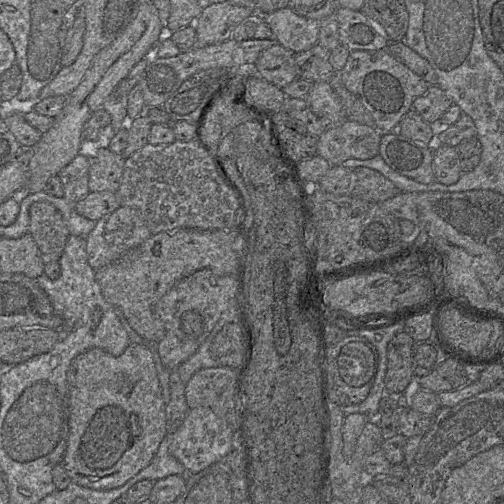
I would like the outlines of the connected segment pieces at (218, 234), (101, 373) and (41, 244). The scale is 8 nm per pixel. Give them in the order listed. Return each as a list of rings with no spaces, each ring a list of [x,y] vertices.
[[[240,227],[232,230],[173,229],[151,235],[116,261],[95,270],[96,279],[105,300],[124,314],[135,332],[149,344],[157,344],[165,336],[165,327],[154,313],[155,303],[179,281],[201,269],[210,269],[220,276],[233,276],[237,281],[246,245],[247,238]]]
[[[130,343],[119,356],[100,348],[76,356],[67,371],[69,433],[61,465],[72,482],[95,490],[123,486],[147,467],[167,434],[164,403],[152,350]]]
[[[47,201],[30,206],[28,234],[35,241],[44,264],[60,259],[70,236],[61,212]]]

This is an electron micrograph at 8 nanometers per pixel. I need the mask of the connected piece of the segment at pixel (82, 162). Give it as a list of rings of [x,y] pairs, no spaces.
[[[78,154],[58,173],[64,187],[63,197],[69,202],[77,203],[90,193],[89,167],[89,158]]]

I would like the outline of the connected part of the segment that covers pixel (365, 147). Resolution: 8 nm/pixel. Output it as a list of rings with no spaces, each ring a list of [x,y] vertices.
[[[346,120],[320,135],[317,154],[331,166],[342,165],[348,159],[371,159],[379,154],[380,140],[381,132],[375,127]]]

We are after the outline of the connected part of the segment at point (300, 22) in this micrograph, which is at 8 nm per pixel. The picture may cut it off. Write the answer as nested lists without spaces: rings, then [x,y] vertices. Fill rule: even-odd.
[[[289,7],[262,16],[276,36],[277,43],[294,53],[308,50],[318,43],[321,22],[319,20],[300,16],[294,13]]]

